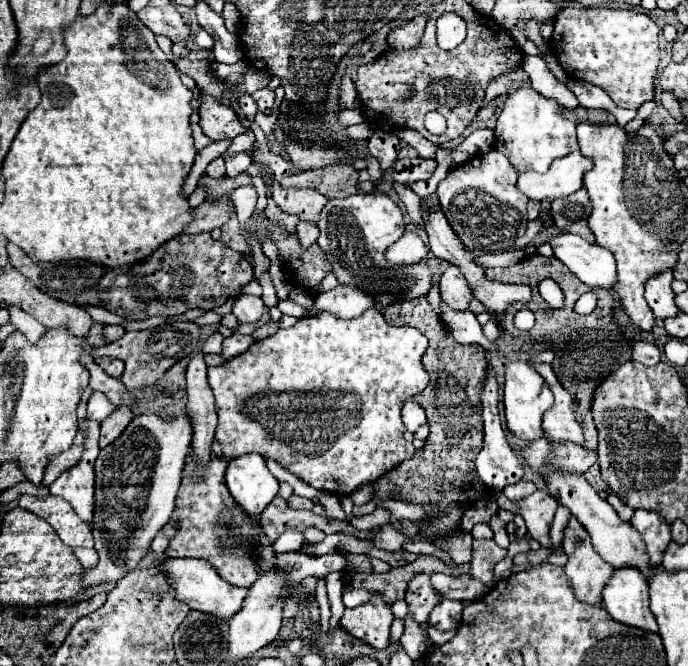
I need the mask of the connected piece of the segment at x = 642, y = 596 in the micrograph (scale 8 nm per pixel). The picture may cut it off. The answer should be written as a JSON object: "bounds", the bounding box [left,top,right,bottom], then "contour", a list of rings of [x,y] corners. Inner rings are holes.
{"bounds":[602,569,658,633],"contour":[[[616,569],[604,589],[602,603],[614,621],[658,633],[654,613],[650,611],[648,581],[638,569]]]}

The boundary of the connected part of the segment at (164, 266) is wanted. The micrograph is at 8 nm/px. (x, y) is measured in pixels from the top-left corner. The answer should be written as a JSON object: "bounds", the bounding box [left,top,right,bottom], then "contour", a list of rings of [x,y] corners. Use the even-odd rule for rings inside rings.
{"bounds":[98,233,252,319],"contour":[[[210,233],[202,235],[180,235],[162,245],[152,257],[148,257],[144,263],[130,267],[128,273],[120,271],[108,271],[100,283],[98,283],[98,299],[104,309],[128,317],[128,319],[148,319],[154,315],[162,317],[172,317],[172,315],[182,315],[188,309],[200,307],[204,311],[210,311],[214,307],[220,307],[226,303],[226,297],[230,291],[244,287],[252,279],[252,267],[250,263],[234,249],[230,249],[226,243],[212,239]]]}

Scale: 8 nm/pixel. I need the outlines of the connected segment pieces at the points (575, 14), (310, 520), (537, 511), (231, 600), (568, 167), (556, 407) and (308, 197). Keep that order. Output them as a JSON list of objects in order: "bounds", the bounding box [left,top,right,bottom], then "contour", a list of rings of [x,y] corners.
[{"bounds":[552,7,660,109],"contour":[[[566,7],[556,15],[554,33],[552,33],[552,47],[554,53],[572,79],[588,81],[592,85],[602,87],[610,99],[624,109],[638,109],[642,103],[654,99],[656,89],[656,73],[660,63],[660,29],[658,25],[646,15],[634,9],[612,9],[612,7],[592,7],[592,9],[576,9]]]},{"bounds":[260,497,364,543],"contour":[[[280,497],[272,499],[272,503],[264,509],[264,513],[260,515],[260,525],[262,525],[264,535],[270,539],[270,543],[274,543],[288,529],[294,529],[294,531],[302,533],[308,527],[318,527],[326,535],[344,533],[344,535],[352,535],[356,539],[362,539],[362,535],[364,535],[364,531],[354,529],[350,523],[326,519],[326,517],[316,515],[312,511],[290,509],[286,505],[286,499],[280,499]]]},{"bounds":[496,491,558,547],"contour":[[[502,491],[497,492],[496,503],[500,509],[510,511],[514,515],[522,515],[528,533],[542,545],[550,547],[550,527],[558,507],[558,501],[548,491],[534,491],[532,495],[512,503]]]},{"bounds":[158,559,248,619],"contour":[[[166,559],[164,563],[158,565],[158,569],[162,573],[166,573],[168,583],[176,591],[178,601],[186,603],[190,609],[210,613],[216,617],[230,619],[234,613],[238,613],[238,609],[242,607],[242,601],[246,599],[246,593],[248,593],[248,589],[238,589],[238,587],[222,581],[222,577],[218,577],[218,573],[204,559]]]},{"bounds":[518,151,590,201],"contour":[[[572,151],[570,155],[556,159],[546,173],[522,173],[518,177],[518,189],[534,201],[542,201],[544,197],[568,197],[582,187],[584,173],[590,169],[590,157],[584,157],[580,151]]]},{"bounds":[534,363,582,445],"contour":[[[534,363],[534,369],[544,377],[550,391],[554,393],[554,403],[544,413],[544,419],[542,419],[542,429],[546,437],[550,437],[552,441],[574,441],[582,445],[582,427],[576,421],[576,413],[572,409],[574,403],[570,401],[570,393],[562,389],[562,385],[558,383],[548,363]]]},{"bounds":[272,183,328,225],"contour":[[[274,183],[272,189],[274,189],[272,197],[284,213],[296,215],[300,221],[306,221],[312,225],[318,223],[318,217],[320,217],[324,205],[328,203],[328,199],[314,189],[290,189],[290,191],[286,191],[280,187],[280,183]]]}]

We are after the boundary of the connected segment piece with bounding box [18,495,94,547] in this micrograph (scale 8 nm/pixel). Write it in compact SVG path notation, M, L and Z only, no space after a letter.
M56 495L20 497L18 505L52 525L60 541L68 547L94 547L90 527L74 513L74 509Z

